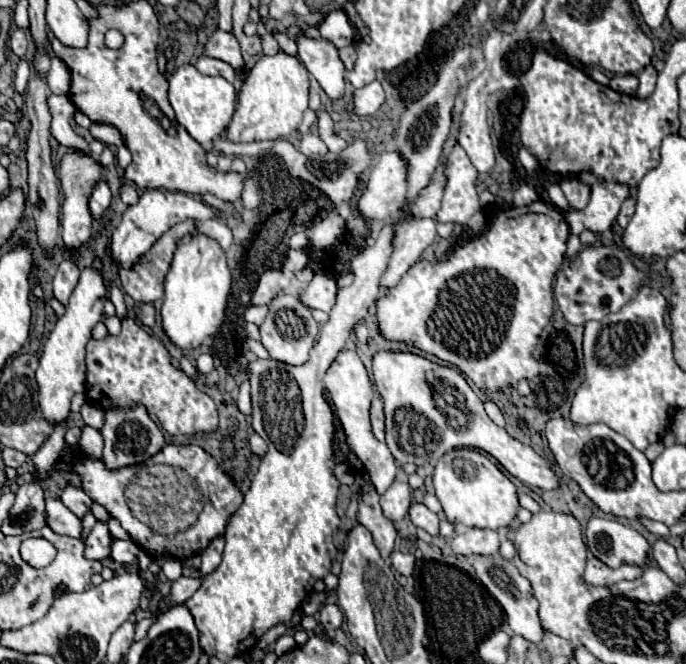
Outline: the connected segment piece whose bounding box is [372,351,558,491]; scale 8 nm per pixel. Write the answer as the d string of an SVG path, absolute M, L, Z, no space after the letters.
M378 353L372 359L376 389L384 401L386 443L400 463L436 463L456 447L472 447L490 453L502 467L528 487L556 489L558 477L548 463L528 445L514 439L506 429L492 423L482 401L466 379L452 367L442 367L412 353Z

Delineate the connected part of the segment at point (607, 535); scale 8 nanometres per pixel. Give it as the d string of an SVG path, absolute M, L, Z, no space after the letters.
M592 517L586 525L588 549L608 567L620 567L620 563L644 563L650 551L648 541L634 529L612 521Z

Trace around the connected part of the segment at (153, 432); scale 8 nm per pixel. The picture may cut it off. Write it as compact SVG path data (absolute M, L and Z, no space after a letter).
M144 405L106 409L104 411L104 425L100 431L104 435L102 459L104 459L106 467L112 467L112 469L120 469L120 467L132 465L132 463L142 463L144 459L152 457L156 451L160 451L166 445L162 431L150 419Z

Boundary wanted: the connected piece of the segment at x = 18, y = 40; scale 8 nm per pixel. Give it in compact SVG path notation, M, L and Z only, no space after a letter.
M14 27L12 31L10 31L10 49L12 49L12 53L16 55L16 57L24 57L26 55L26 51L28 51L28 37L26 37L26 33L22 31L22 29L18 29L18 27Z

